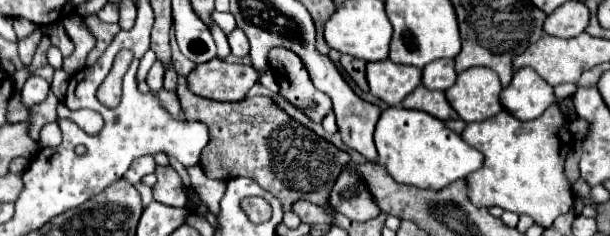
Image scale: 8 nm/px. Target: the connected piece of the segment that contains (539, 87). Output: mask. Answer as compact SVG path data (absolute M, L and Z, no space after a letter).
M520 68L512 82L502 88L500 102L518 120L534 120L554 102L554 90L534 70Z

